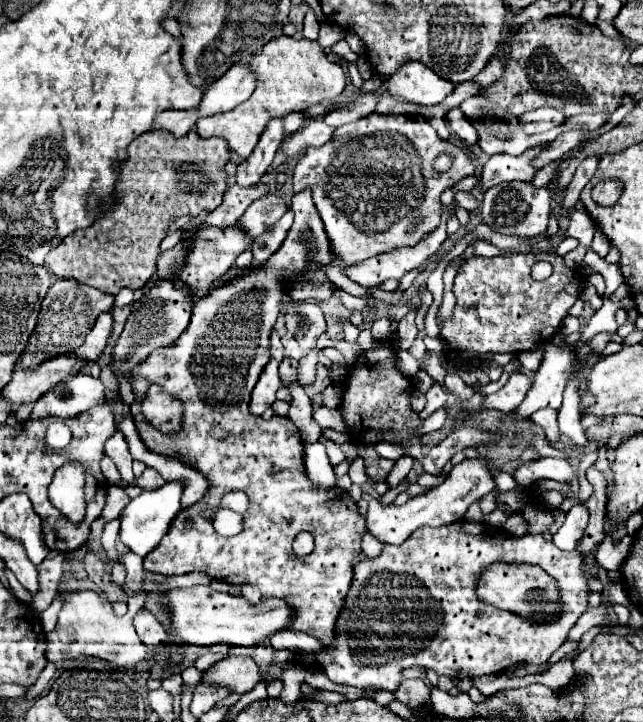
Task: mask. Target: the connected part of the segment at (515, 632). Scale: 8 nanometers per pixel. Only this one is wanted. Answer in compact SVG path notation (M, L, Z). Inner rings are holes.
M454 522L452 526L440 528L422 526L420 530L416 530L416 534L410 534L410 538L402 546L384 546L380 558L364 558L354 566L352 586L346 594L344 606L334 626L336 640L328 646L322 646L320 652L312 652L308 654L308 658L300 658L300 662L294 664L300 664L304 668L318 668L322 672L326 664L326 674L330 680L362 690L396 690L404 680L402 670L416 664L422 664L424 668L434 668L438 674L448 674L450 678L456 678L460 672L462 678L476 678L484 674L500 674L520 664L544 664L566 642L570 628L586 612L586 600L590 596L586 588L588 580L590 578L582 572L582 556L578 558L578 550L564 552L552 542L544 540L540 534L526 534L518 538L486 522ZM494 560L538 564L548 576L552 576L562 594L562 610L558 612L558 616L552 616L544 622L532 622L514 612L480 602L474 594L474 580L480 576L482 568L486 568L486 564ZM364 652L376 652L378 656L396 656L396 662L372 664L370 660L366 660Z

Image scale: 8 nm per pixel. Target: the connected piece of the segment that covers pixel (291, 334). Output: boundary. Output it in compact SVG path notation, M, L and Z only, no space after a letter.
M290 304L286 314L286 336L282 336L284 358L300 360L314 346L320 334L326 330L326 320L320 304Z

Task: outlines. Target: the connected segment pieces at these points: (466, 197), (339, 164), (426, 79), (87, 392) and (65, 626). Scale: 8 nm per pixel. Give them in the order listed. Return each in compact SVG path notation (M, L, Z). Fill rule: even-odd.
M456 192L456 202L466 208L468 212L476 212L478 210L478 200L472 196L472 192Z
M370 114L338 128L336 138L324 144L324 148L306 150L296 162L292 190L294 194L304 188L314 192L314 204L328 234L330 252L342 266L352 266L372 254L398 246L414 246L424 240L440 224L440 194L468 174L474 174L474 160L452 142L436 138L428 122L404 114ZM440 154L454 158L452 168L446 172L432 168L432 162ZM418 216L422 222L414 234L408 234L406 228Z
M420 62L404 64L396 74L384 80L384 86L396 100L422 106L440 104L456 88L456 84L440 78Z
M80 372L76 374L76 378L70 378L68 384L58 386L58 390L52 390L44 394L40 400L36 400L30 420L38 420L46 416L72 418L104 402L106 402L106 392L100 378L92 378Z
M84 586L62 592L62 602L64 602L64 606L58 614L56 628L46 636L46 642L80 642L86 646L84 654L88 654L92 650L90 656L106 660L106 662L114 662L116 666L122 666L122 668L130 668L146 658L148 646L144 646L140 642L133 626L133 617L144 606L144 595L129 598L128 611L122 618L112 614L110 600L102 598L98 592L84 588Z

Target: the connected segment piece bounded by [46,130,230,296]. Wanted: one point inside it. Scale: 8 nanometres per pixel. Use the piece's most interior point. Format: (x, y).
(165, 177)

